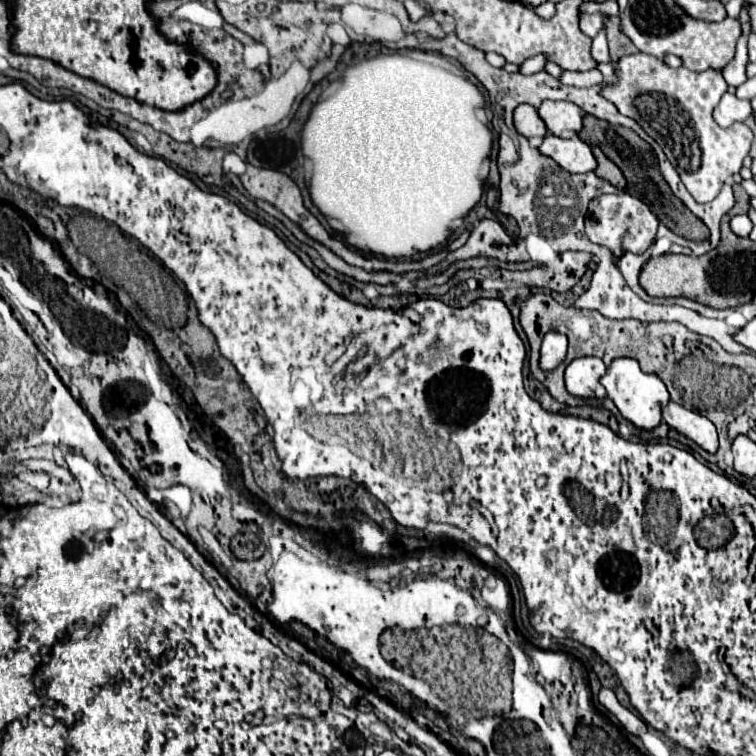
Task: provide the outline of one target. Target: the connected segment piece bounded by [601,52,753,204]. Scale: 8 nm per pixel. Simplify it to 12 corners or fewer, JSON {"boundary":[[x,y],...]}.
{"boundary":[[647,54],[613,62],[601,96],[711,202],[753,132],[719,128],[721,70]]}

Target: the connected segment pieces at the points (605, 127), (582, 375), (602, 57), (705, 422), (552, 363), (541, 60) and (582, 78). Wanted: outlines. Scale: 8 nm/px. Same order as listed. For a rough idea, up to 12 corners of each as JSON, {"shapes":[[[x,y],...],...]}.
{"shapes":[[[585,114],[579,138],[599,146],[657,220],[687,240],[707,226],[669,190],[653,148],[631,128]],[[595,356],[575,358],[565,368],[573,396],[601,400],[607,366]],[[603,30],[593,38],[595,62],[611,62]],[[669,402],[663,420],[705,452],[719,450],[713,422]],[[545,334],[539,356],[541,370],[555,370],[565,360],[567,338]],[[535,56],[519,66],[521,74],[543,70],[545,56]],[[563,70],[559,80],[569,86],[595,86],[603,82],[599,70]]]}

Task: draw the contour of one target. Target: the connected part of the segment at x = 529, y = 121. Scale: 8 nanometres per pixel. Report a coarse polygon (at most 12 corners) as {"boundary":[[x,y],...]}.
{"boundary":[[519,104],[513,124],[525,138],[543,138],[547,134],[537,110]]}

